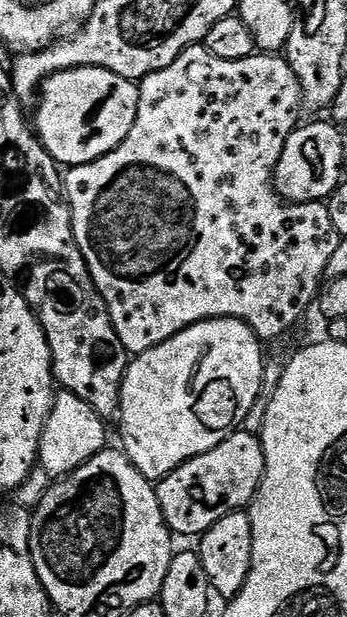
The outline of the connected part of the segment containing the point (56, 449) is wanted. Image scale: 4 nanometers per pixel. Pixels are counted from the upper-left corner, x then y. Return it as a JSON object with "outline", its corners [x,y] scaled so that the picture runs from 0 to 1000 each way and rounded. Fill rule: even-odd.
{"outline":[[[193,635],[164,637],[156,663],[138,676],[138,690],[115,715],[112,754],[127,755],[150,778],[170,778],[216,767],[231,755],[248,752],[277,736],[291,736],[305,726],[300,716],[311,710],[303,679],[291,677],[248,648]]]}

